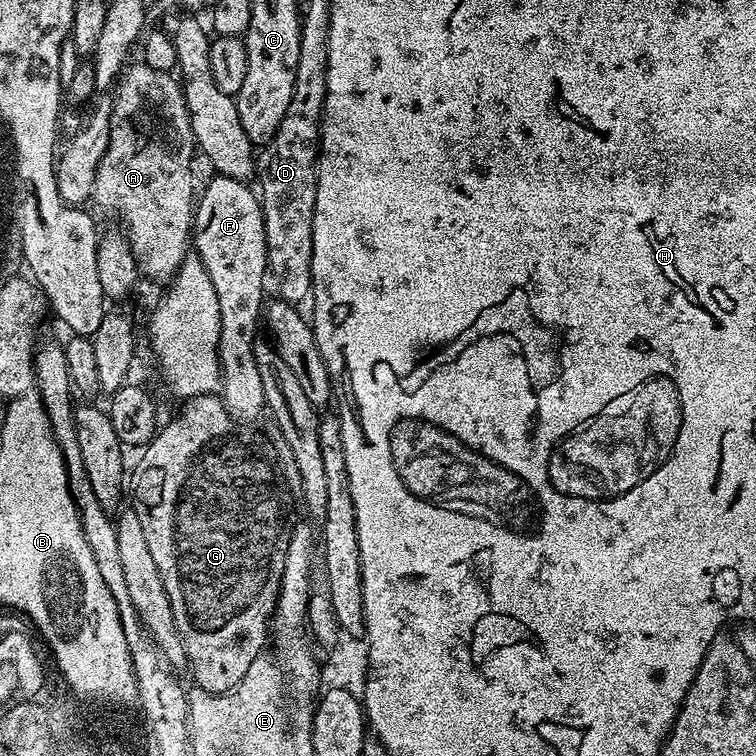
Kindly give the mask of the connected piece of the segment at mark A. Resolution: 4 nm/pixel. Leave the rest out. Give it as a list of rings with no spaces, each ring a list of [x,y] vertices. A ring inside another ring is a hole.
[[[143,62],[136,64],[129,63],[119,75],[118,83],[115,85],[114,93],[116,97],[111,97],[112,117],[110,118],[109,145],[106,146],[105,156],[98,162],[97,174],[94,178],[92,196],[94,200],[101,204],[108,212],[117,212],[120,215],[122,231],[128,238],[128,245],[132,247],[132,254],[136,259],[136,267],[141,273],[144,272],[152,280],[171,281],[175,271],[190,250],[190,235],[194,230],[194,192],[192,196],[192,152],[197,151],[196,141],[192,138],[192,123],[188,117],[188,111],[184,105],[184,94],[181,85],[175,75],[150,70]]]

